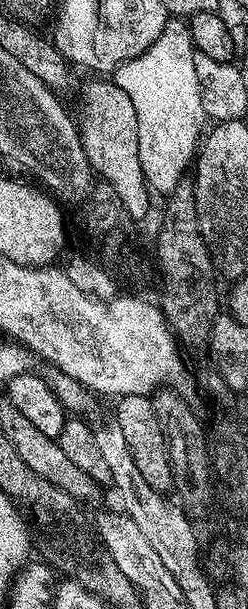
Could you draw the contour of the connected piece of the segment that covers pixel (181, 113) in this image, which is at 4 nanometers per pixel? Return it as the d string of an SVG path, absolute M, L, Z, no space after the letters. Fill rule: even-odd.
M170 17L161 35L142 55L114 71L116 85L125 91L137 116L138 159L143 175L149 188L158 195L169 195L187 174L204 133L206 118L194 70L194 53L187 22Z

